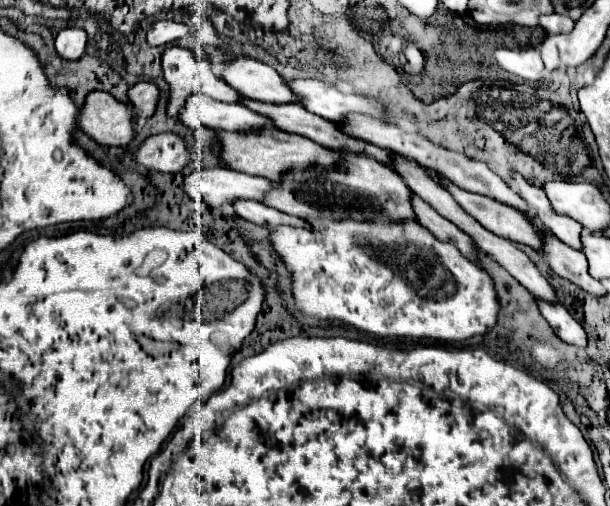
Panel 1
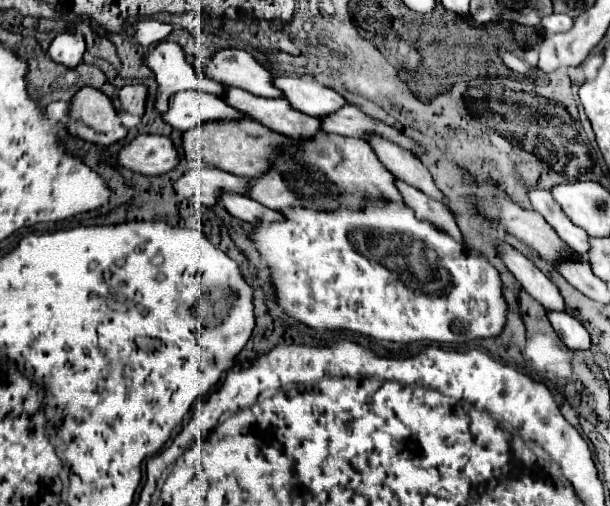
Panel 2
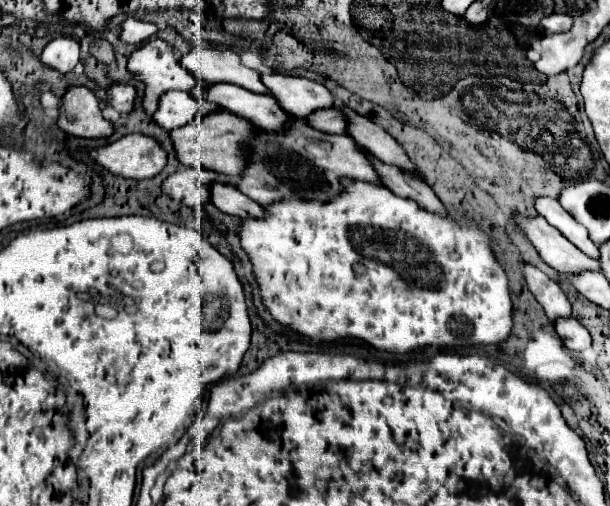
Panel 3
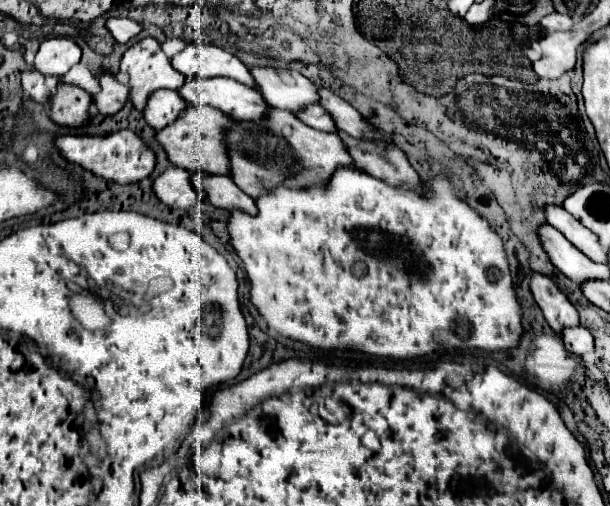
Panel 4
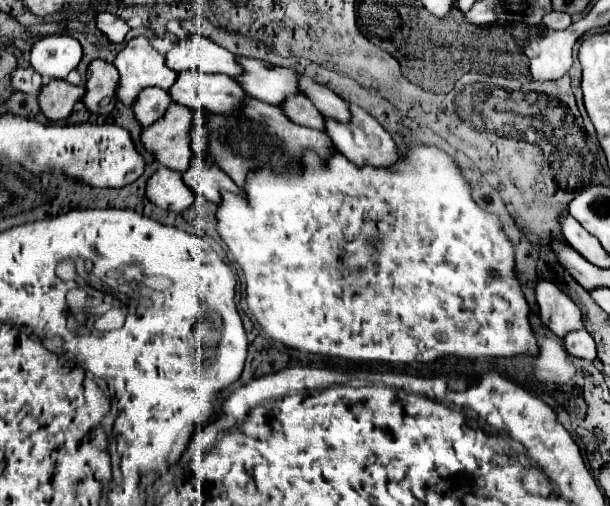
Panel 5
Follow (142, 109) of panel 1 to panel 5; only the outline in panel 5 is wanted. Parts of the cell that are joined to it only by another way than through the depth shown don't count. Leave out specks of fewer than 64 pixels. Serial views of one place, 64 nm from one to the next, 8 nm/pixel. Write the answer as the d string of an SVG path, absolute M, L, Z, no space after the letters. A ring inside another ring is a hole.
M92 60L88 64L88 80L86 80L86 94L82 96L82 102L86 110L100 114L100 112L112 112L116 104L116 86L118 86L118 72L114 64L104 66L102 60Z

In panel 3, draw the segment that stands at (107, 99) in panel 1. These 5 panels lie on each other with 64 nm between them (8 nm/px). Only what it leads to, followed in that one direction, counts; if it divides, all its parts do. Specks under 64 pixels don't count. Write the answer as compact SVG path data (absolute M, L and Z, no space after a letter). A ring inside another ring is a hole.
M72 86L58 106L58 126L70 136L106 138L112 134L112 122L100 112L100 102L86 86Z

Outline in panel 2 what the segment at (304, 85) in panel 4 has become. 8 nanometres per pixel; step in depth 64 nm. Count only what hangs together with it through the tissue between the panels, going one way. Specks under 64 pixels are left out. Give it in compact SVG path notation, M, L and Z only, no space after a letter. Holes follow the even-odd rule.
M276 76L276 88L284 92L284 98L292 104L292 108L316 118L328 116L346 104L346 100L338 92L320 86L314 78L308 76Z

